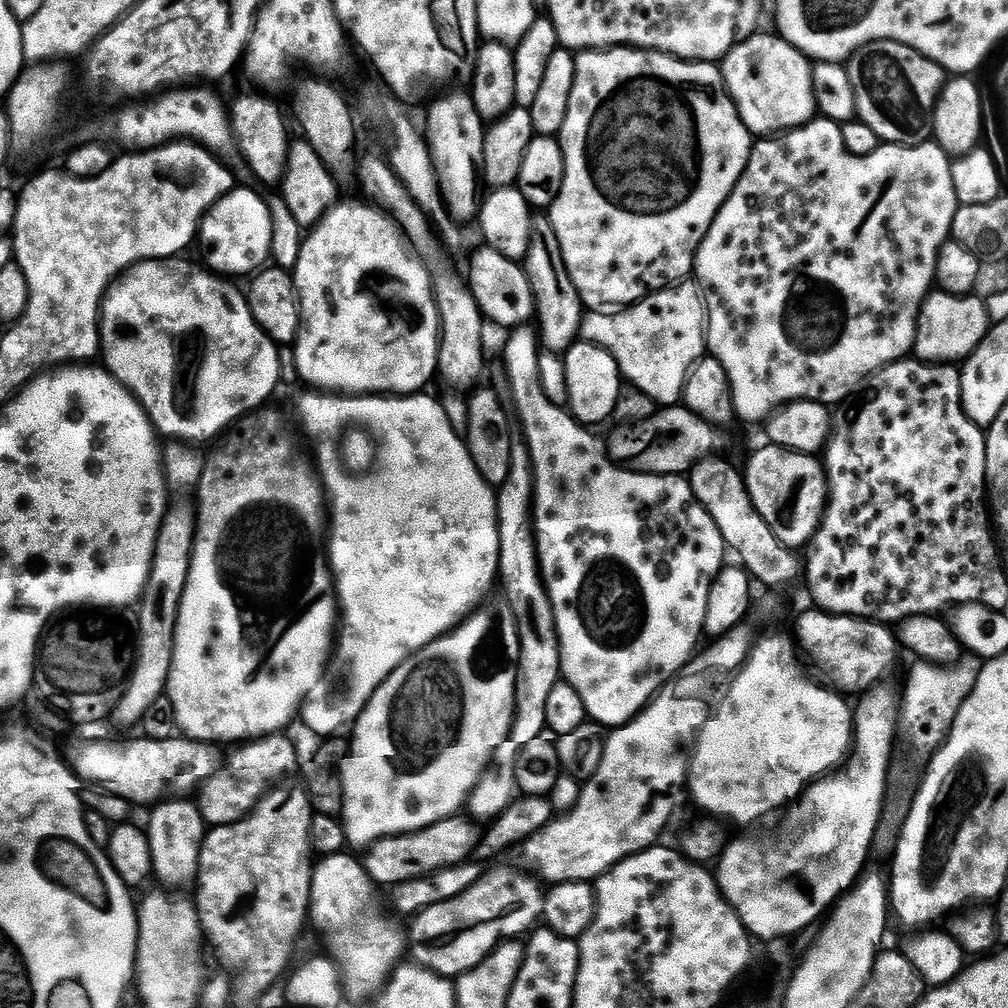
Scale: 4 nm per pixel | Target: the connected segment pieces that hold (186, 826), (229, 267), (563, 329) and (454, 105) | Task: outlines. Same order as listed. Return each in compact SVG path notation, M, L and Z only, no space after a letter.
M165 799L163 802L157 803L151 809L152 817L146 823L146 831L148 833L148 841L150 842L150 850L152 851L152 871L158 877L165 876L166 879L176 883L184 884L187 880L195 881L200 871L200 847L204 844L206 835L206 825L204 823L204 815L200 813L199 807L195 803L192 804L188 800L172 800Z
M243 186L233 188L204 216L200 224L198 240L208 247L209 266L207 267L213 273L225 272L228 276L244 276L247 272L252 274L263 269L269 263L272 254L272 211L268 208L267 199Z
M533 215L530 222L530 246L527 256L522 261L522 267L528 273L528 281L536 299L541 328L538 332L542 337L543 347L549 352L563 353L577 343L580 336L580 321L586 309L580 303L580 295L562 258L562 246L558 246L558 234L554 234L551 215Z
M471 91L448 92L445 96L439 96L437 95L427 105L427 108L429 107L428 132L426 128L428 150L432 153L436 176L440 179L440 189L451 215L457 221L475 221L482 203L480 188L482 189L482 150L486 124L475 108Z

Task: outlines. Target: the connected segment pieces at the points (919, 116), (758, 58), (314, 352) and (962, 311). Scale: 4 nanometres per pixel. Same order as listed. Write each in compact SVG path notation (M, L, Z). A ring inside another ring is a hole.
M873 40L849 56L846 67L850 86L854 86L854 102L859 123L870 126L870 130L874 130L874 134L878 134L878 138L884 144L904 144L907 148L912 148L916 144L929 143L933 135L932 119L936 113L936 102L946 83L946 69L942 65L934 63L918 50L902 42ZM859 59L868 61L860 64Z
M753 34L736 45L722 61L724 87L740 111L742 122L753 134L784 134L793 128L802 128L817 115L816 99L812 90L812 69L809 57L799 52L792 43L779 35Z
M337 203L305 235L300 257L294 269L296 295L300 298L300 334L296 338L296 368L313 389L327 390L332 394L416 394L435 377L440 362L440 307L436 304L436 290L432 287L432 275L419 255L414 254L400 225L384 208L368 204Z
M933 291L920 307L920 318L916 322L915 355L925 362L960 362L971 356L984 341L990 327L987 303L978 297L976 294L951 296L948 292Z

